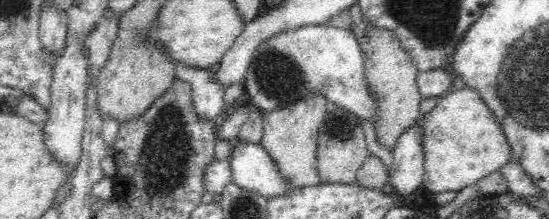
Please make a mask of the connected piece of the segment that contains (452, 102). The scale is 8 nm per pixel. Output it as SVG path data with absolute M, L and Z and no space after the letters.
M471 87L451 88L427 114L422 126L425 155L423 186L433 194L460 191L511 161L512 148L501 125Z

